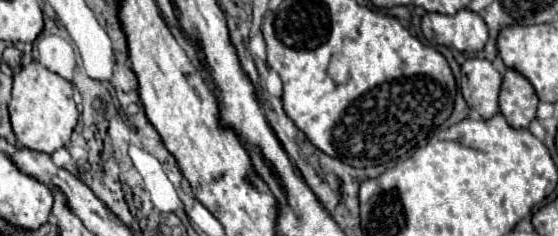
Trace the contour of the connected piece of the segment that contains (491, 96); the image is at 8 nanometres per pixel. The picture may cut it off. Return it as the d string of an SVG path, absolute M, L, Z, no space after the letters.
M468 58L462 64L460 90L466 104L480 114L482 120L492 118L498 112L498 90L500 74L494 70L492 62L482 58Z

